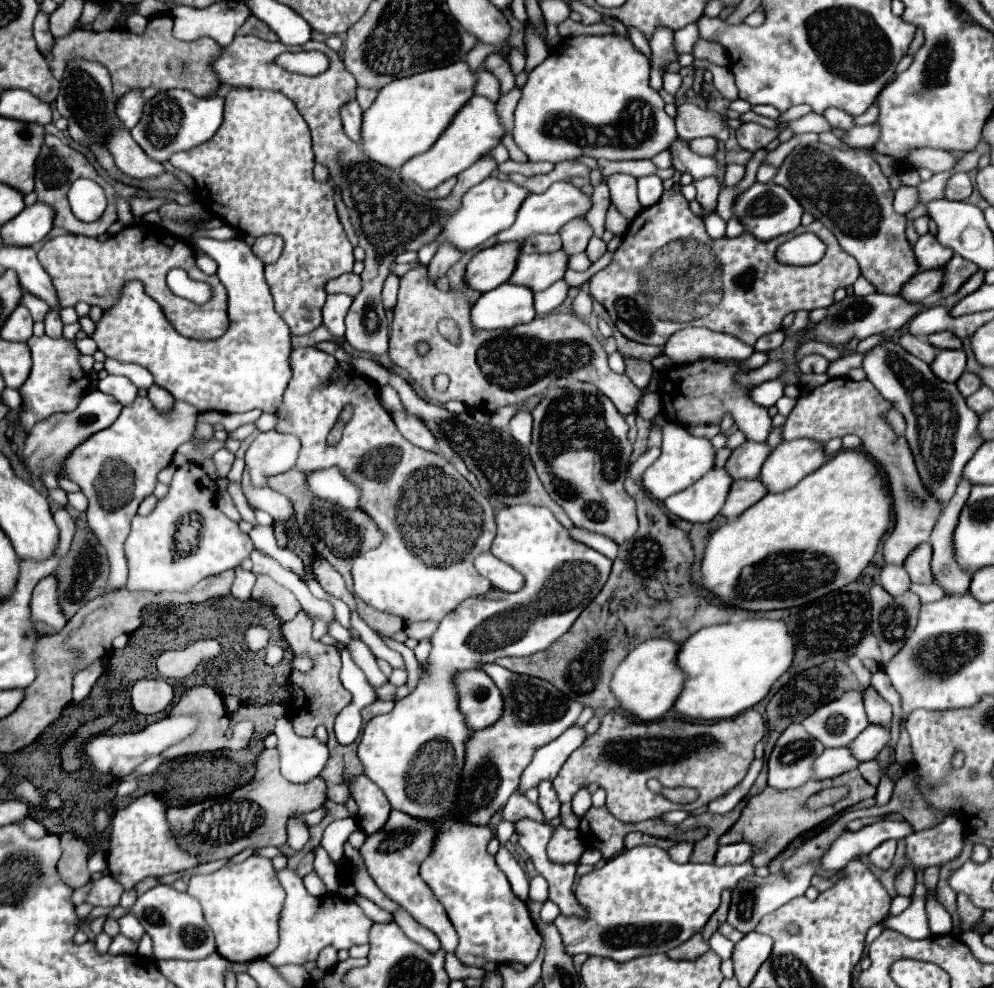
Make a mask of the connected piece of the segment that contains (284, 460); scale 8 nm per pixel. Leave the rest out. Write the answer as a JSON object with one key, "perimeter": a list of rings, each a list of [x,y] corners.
{"perimeter":[[[277,430],[259,432],[249,450],[245,452],[245,466],[251,476],[251,484],[265,488],[273,474],[287,472],[295,466],[299,452],[299,440],[293,434],[281,434]]]}

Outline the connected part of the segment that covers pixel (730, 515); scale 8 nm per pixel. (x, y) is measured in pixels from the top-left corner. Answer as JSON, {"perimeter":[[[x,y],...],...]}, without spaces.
{"perimeter":[[[757,478],[755,480],[735,480],[731,484],[727,502],[719,514],[725,516],[727,520],[733,520],[733,518],[741,516],[749,506],[759,502],[765,494],[767,494],[767,490]]]}

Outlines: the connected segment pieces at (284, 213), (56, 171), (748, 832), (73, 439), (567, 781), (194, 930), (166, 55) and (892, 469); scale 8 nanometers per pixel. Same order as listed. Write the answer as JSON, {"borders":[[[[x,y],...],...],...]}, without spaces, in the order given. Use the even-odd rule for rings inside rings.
{"borders":[[[[233,88],[225,96],[223,124],[215,136],[187,152],[177,152],[169,162],[185,170],[195,180],[195,196],[213,216],[223,218],[239,234],[259,238],[263,234],[277,234],[283,238],[283,254],[277,262],[265,266],[265,278],[271,288],[277,312],[283,316],[293,336],[303,336],[321,326],[321,308],[327,292],[325,284],[353,268],[353,246],[349,244],[341,222],[337,220],[333,188],[327,182],[313,178],[313,150],[309,140],[309,126],[297,112],[295,104],[271,90]]],[[[45,134],[45,140],[43,140],[43,146],[41,146],[37,164],[35,164],[35,194],[37,194],[37,202],[49,204],[55,210],[55,220],[53,220],[55,228],[63,228],[63,230],[67,230],[71,234],[101,236],[117,220],[117,212],[115,212],[115,190],[113,190],[113,186],[105,178],[99,176],[99,172],[93,168],[93,164],[87,160],[87,156],[83,152],[73,150],[71,146],[67,146],[65,142],[61,142],[57,136],[51,136],[51,134]],[[77,178],[89,178],[89,180],[97,182],[105,190],[107,208],[105,208],[105,214],[99,220],[95,220],[95,222],[81,222],[71,212],[71,206],[69,206],[69,200],[67,200],[67,192],[69,192],[71,184]]],[[[849,770],[837,778],[831,778],[831,780],[821,780],[821,782],[815,782],[815,780],[809,780],[809,784],[803,784],[799,788],[791,788],[791,790],[777,790],[777,788],[771,788],[767,786],[761,794],[753,796],[743,814],[739,816],[739,820],[723,834],[719,836],[719,844],[725,842],[725,844],[733,844],[733,842],[753,842],[753,844],[763,844],[763,850],[755,856],[755,866],[769,866],[773,858],[777,858],[795,838],[799,838],[801,834],[809,832],[811,828],[815,828],[817,824],[821,824],[823,820],[835,816],[837,812],[843,812],[845,808],[865,800],[865,798],[873,798],[875,796],[875,786],[867,784],[863,780],[863,776],[859,774],[859,770]],[[841,784],[847,784],[851,790],[849,790],[849,796],[839,800],[837,804],[831,804],[831,806],[825,806],[821,810],[803,810],[803,804],[805,800],[809,798],[809,794],[813,794],[813,788],[831,788],[831,786],[841,786]]],[[[99,390],[87,392],[79,406],[73,412],[61,412],[61,414],[51,414],[43,420],[39,420],[25,436],[25,444],[23,444],[23,466],[31,472],[31,476],[41,478],[43,472],[53,472],[57,478],[65,478],[63,474],[63,464],[69,458],[69,454],[83,444],[89,436],[93,436],[95,432],[111,426],[117,416],[121,414],[121,404],[109,396],[103,394]]],[[[745,710],[743,714],[729,718],[729,720],[719,720],[711,724],[691,724],[683,720],[673,720],[673,718],[661,718],[651,724],[641,724],[635,722],[629,716],[621,716],[617,712],[609,712],[603,716],[599,730],[591,736],[585,738],[585,742],[567,758],[563,768],[559,770],[557,778],[553,780],[555,792],[561,802],[561,824],[565,828],[577,828],[577,816],[571,812],[571,798],[575,796],[577,790],[597,782],[599,788],[607,792],[607,810],[619,818],[621,822],[641,822],[649,818],[657,818],[661,812],[669,810],[685,810],[693,812],[703,806],[707,806],[711,800],[717,796],[727,794],[731,788],[735,788],[747,774],[751,762],[753,762],[753,748],[761,738],[765,736],[765,722],[757,710]],[[657,778],[663,786],[691,786],[699,792],[699,798],[693,804],[673,804],[661,794],[653,794],[647,788],[647,780]]],[[[155,886],[137,898],[131,908],[153,940],[153,954],[157,960],[179,958],[179,960],[201,960],[215,952],[215,940],[211,928],[205,924],[201,906],[187,892],[177,892],[171,886]]],[[[159,14],[149,18],[147,28],[143,34],[129,32],[125,28],[113,28],[107,32],[87,32],[87,30],[75,30],[67,36],[55,38],[49,56],[45,56],[51,74],[59,80],[61,78],[61,66],[69,60],[69,56],[81,56],[89,60],[101,62],[113,80],[113,94],[121,98],[123,94],[131,90],[143,90],[143,88],[157,88],[157,90],[169,90],[169,88],[185,88],[197,96],[211,96],[219,90],[221,80],[217,78],[217,72],[213,68],[213,62],[221,56],[223,48],[213,38],[199,38],[193,42],[183,42],[173,36],[173,18],[169,14]]],[[[831,378],[829,382],[813,388],[807,396],[799,396],[795,408],[787,416],[783,426],[783,440],[799,440],[809,438],[817,444],[825,444],[831,438],[841,438],[847,434],[855,434],[861,438],[863,450],[867,456],[877,462],[889,484],[889,492],[895,508],[895,528],[883,542],[885,562],[903,564],[905,556],[921,542],[929,542],[931,530],[941,514],[941,500],[937,500],[925,488],[911,448],[903,436],[897,436],[887,422],[885,414],[891,410],[891,404],[869,384],[869,380],[855,382],[851,378]]]]}

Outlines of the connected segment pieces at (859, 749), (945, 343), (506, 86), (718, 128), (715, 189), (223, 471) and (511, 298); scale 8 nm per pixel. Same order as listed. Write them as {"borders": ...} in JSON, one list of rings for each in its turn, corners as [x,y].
{"borders":[[[[871,724],[849,744],[849,750],[857,762],[869,762],[877,758],[877,754],[887,742],[889,742],[889,730]]],[[[937,332],[937,334],[931,334],[927,336],[927,342],[939,350],[961,350],[963,344],[961,340],[957,340],[957,336],[953,336],[951,332]]],[[[489,54],[483,62],[483,68],[497,76],[497,80],[501,84],[501,94],[507,94],[515,86],[515,76],[509,68],[509,62],[501,54]]],[[[683,102],[681,106],[677,106],[675,126],[677,126],[679,138],[683,140],[691,140],[699,136],[713,136],[725,142],[729,138],[729,130],[723,122],[723,116],[715,110],[701,108],[693,102]]],[[[701,180],[701,184],[695,184],[697,188],[697,202],[701,204],[701,218],[707,218],[717,208],[717,196],[721,186],[717,186],[717,180]]],[[[221,448],[221,450],[217,450],[213,454],[213,462],[215,462],[215,468],[217,468],[217,476],[219,478],[225,478],[227,476],[233,460],[235,460],[235,456],[227,448]]],[[[501,284],[497,290],[481,294],[471,306],[471,324],[475,330],[513,328],[527,324],[533,318],[533,292],[525,286]]]]}

